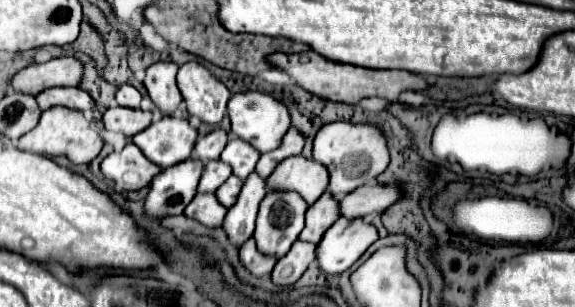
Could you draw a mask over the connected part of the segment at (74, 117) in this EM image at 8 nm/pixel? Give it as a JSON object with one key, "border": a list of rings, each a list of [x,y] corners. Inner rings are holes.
{"border":[[[51,107],[43,111],[35,127],[35,141],[19,139],[19,147],[41,155],[67,155],[73,163],[81,165],[81,163],[89,163],[99,154],[103,147],[103,140],[91,129],[91,123],[83,115],[83,111],[71,111],[67,107]]]}

